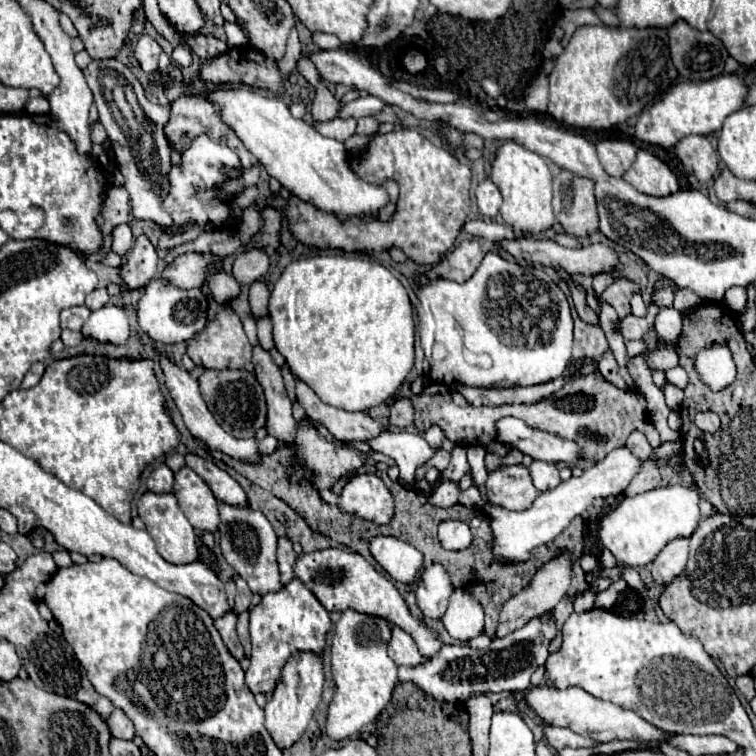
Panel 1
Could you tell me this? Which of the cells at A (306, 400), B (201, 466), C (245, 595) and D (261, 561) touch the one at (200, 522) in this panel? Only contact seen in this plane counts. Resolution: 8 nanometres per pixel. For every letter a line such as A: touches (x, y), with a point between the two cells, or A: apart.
A: apart
B: touches (204, 481)
C: apart
D: touches (219, 515)

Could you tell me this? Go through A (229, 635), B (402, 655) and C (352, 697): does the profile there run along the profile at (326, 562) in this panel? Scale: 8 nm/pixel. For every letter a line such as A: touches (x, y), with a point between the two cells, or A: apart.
A: apart
B: touches (412, 639)
C: touches (368, 613)

